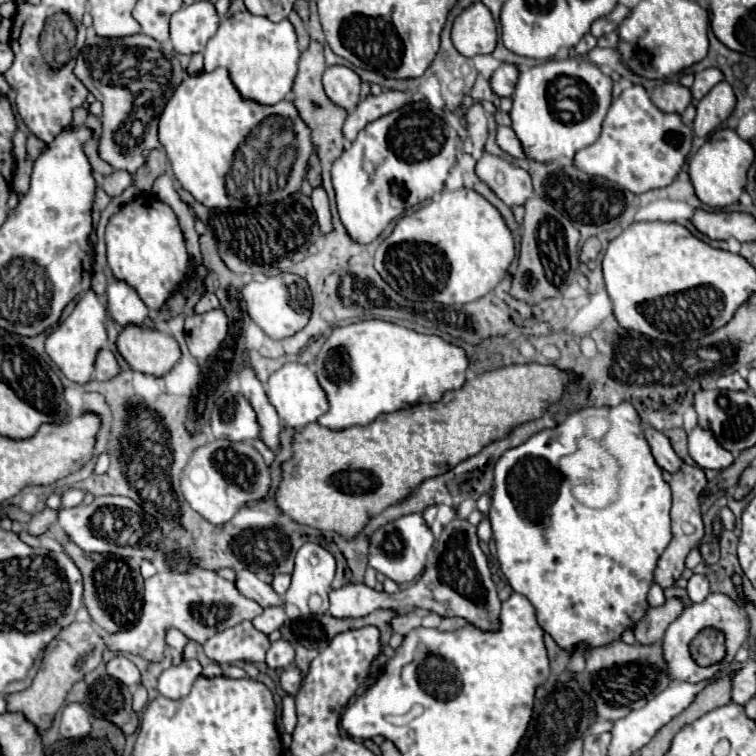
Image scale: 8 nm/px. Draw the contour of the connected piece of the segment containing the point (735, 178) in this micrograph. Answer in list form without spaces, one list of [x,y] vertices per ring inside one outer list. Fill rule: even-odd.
[[[734,129],[714,131],[690,161],[690,181],[698,199],[708,207],[726,207],[740,199],[746,187],[746,173],[754,161],[754,149]]]

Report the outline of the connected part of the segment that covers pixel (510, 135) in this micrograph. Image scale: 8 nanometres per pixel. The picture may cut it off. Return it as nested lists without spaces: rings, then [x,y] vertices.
[[[498,127],[498,131],[496,131],[496,145],[502,151],[506,151],[508,155],[516,157],[516,159],[522,157],[522,145],[520,145],[520,141],[516,139],[516,135],[514,135],[514,131],[510,127]]]

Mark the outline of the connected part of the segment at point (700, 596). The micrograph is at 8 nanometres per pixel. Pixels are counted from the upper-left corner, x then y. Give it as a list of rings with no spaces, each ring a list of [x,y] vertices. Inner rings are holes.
[[[692,575],[690,581],[688,581],[688,597],[692,599],[692,603],[702,603],[708,595],[710,595],[710,585],[708,585],[708,579],[704,575]]]

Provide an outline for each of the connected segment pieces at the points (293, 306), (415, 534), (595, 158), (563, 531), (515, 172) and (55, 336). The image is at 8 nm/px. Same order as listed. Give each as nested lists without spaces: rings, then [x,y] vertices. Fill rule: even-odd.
[[[280,273],[262,281],[252,281],[244,287],[244,299],[248,303],[250,319],[272,339],[288,339],[302,331],[312,315],[312,291],[308,283],[292,273]]]
[[[414,513],[414,515],[406,515],[398,521],[392,521],[380,527],[370,539],[370,557],[368,559],[370,559],[370,565],[378,573],[386,575],[388,579],[396,583],[410,583],[422,575],[432,543],[434,543],[432,531],[426,527],[422,515]]]
[[[644,87],[624,89],[612,103],[598,141],[576,153],[574,165],[588,175],[606,177],[632,193],[668,187],[680,173],[692,147],[690,129],[676,113],[662,113],[648,97]]]
[[[622,403],[618,407],[596,407],[596,411],[604,411],[608,419],[612,419],[612,435],[608,435],[608,447],[620,455],[620,463],[624,463],[624,471],[620,471],[620,495],[616,497],[616,465],[604,453],[604,449],[596,443],[608,429],[604,419],[590,419],[588,421],[588,437],[580,439],[580,411],[568,415],[564,423],[556,429],[544,429],[530,437],[520,447],[508,449],[494,467],[494,489],[492,489],[492,507],[488,519],[492,523],[498,563],[500,571],[508,579],[510,587],[520,595],[528,597],[530,603],[536,607],[536,617],[540,627],[552,635],[560,649],[574,653],[580,645],[584,647],[584,657],[596,649],[606,647],[622,637],[624,631],[634,629],[640,619],[644,619],[646,611],[650,609],[646,597],[650,587],[654,585],[654,569],[672,541],[670,529],[670,487],[662,479],[662,471],[654,465],[654,457],[650,447],[642,435],[638,413],[630,403]],[[590,475],[594,483],[590,487],[580,485],[580,479]],[[566,481],[578,483],[574,495],[570,487],[562,487]]]
[[[484,153],[476,163],[476,175],[502,199],[508,207],[524,205],[532,195],[532,181],[524,169],[510,165],[508,161]]]
[[[90,289],[82,295],[82,299],[78,301],[72,315],[62,325],[58,325],[46,339],[46,353],[50,355],[50,359],[60,367],[60,371],[70,381],[74,381],[78,385],[84,385],[84,383],[92,381],[96,355],[98,355],[100,347],[104,347],[106,341],[108,341],[104,319],[106,319],[104,305],[96,297],[96,293]]]

